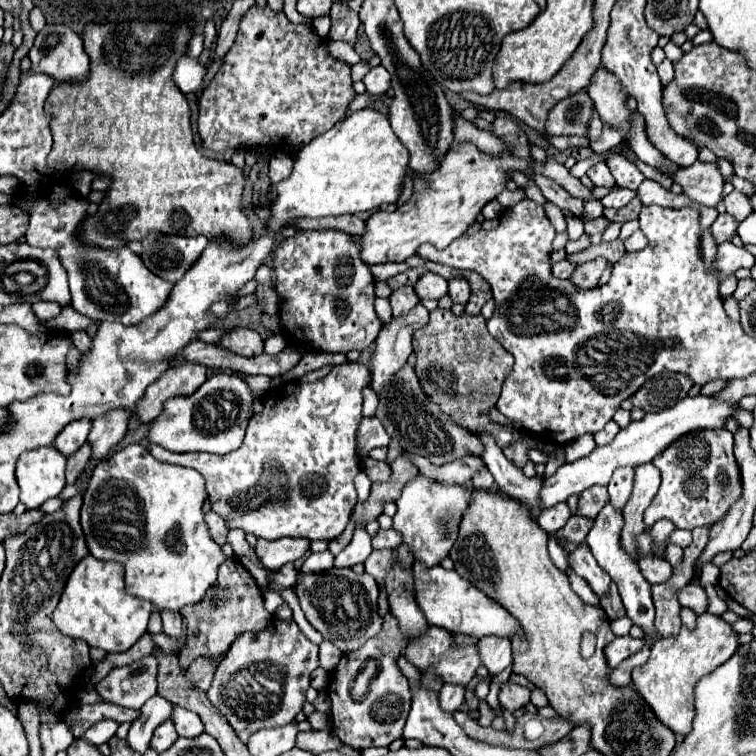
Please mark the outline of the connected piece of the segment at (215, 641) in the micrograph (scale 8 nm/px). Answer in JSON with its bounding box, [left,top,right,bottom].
[179,556,273,670]

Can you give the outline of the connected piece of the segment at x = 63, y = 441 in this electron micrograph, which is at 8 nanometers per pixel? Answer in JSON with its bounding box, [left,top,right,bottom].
[55,420,91,456]

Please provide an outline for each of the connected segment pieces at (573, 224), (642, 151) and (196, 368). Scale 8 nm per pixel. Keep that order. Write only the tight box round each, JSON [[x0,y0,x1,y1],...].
[[565,212,583,242],[629,112,679,172],[133,364,207,424]]

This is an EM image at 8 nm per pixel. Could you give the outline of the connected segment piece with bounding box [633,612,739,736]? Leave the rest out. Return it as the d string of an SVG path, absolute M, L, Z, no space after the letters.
M703 612L697 618L697 626L689 630L681 626L681 632L673 638L663 638L653 644L649 660L633 670L633 686L649 702L657 718L669 726L675 734L687 736L695 718L695 684L717 666L725 664L739 646L739 634L721 616Z

